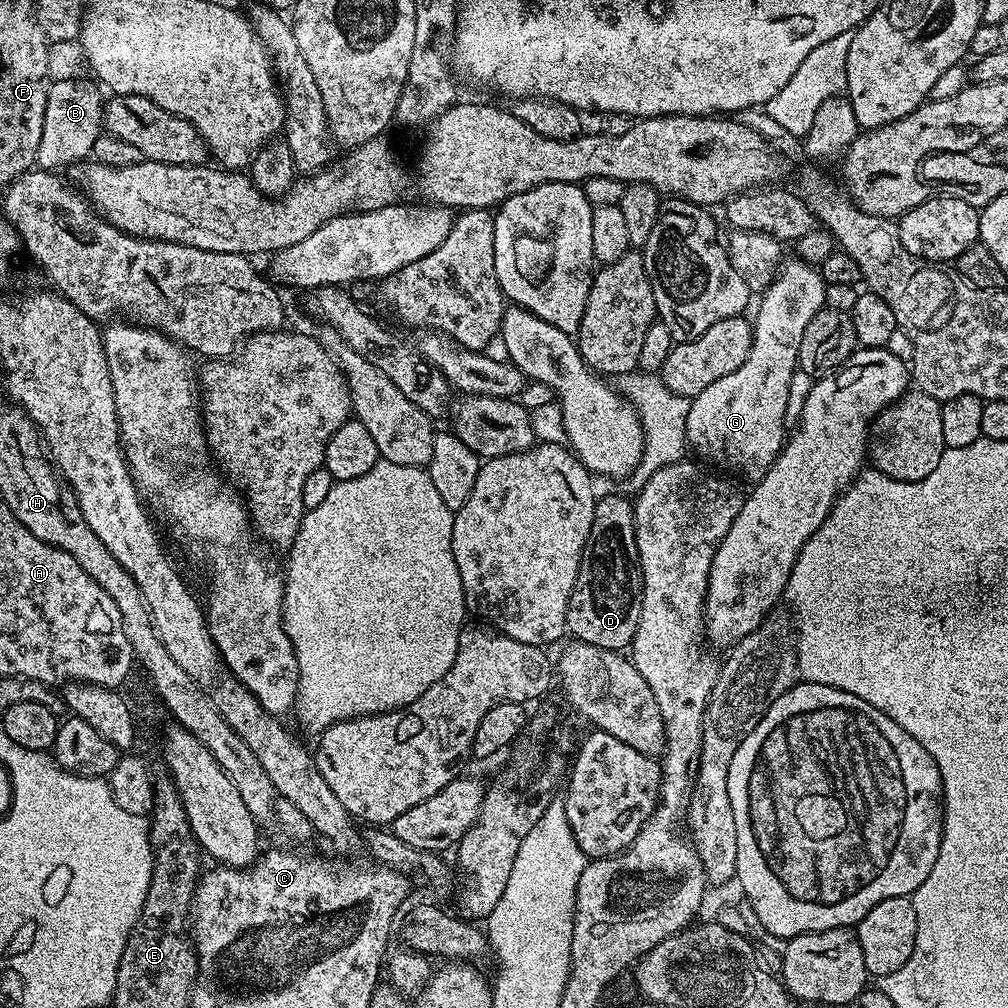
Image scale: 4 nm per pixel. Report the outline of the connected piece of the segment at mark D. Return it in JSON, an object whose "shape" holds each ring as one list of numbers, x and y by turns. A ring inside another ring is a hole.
{"shape":[[601,495,596,502,594,522,590,526,588,541,580,559,580,569,574,590,570,594,570,602,566,610,567,631,573,632,575,639,581,644,593,644,599,648,624,650,631,645,638,618,642,614,642,586,644,575,640,569,638,546,634,538,633,501,624,496]]}

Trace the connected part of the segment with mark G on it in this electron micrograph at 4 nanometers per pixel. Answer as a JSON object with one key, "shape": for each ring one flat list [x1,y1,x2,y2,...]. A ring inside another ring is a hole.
{"shape":[[788,258,783,261,771,286,759,297,756,320,751,321,752,345,746,362,742,362,734,374,718,378,718,382,691,397,692,405,686,414,691,451,725,468,720,469,725,473,733,472,728,474,741,476,749,482,758,481,767,474,784,449,790,378,798,371,802,334,806,334,810,318,825,307,825,287,819,271,805,260]]}

